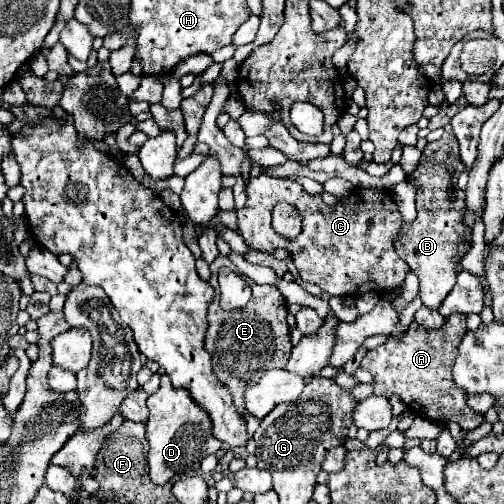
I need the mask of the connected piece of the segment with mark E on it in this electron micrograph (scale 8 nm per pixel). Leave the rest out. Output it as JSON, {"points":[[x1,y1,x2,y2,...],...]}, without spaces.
{"points":[[249,282,249,286,253,288,253,298,239,310,221,310,219,296,215,296,213,304,209,306,209,328,205,336,205,350,211,354,213,372,229,388,239,414,245,414,243,392,247,386,255,384,267,370,283,368,291,354,289,326,285,322,287,302,283,294,275,286,259,286,255,282]]}

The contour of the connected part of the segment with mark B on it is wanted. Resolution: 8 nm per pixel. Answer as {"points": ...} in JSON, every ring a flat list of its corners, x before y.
{"points":[[443,134,437,142,429,142,421,154,421,162,415,172,407,178,417,188,417,216,409,230,401,230,395,238,395,252,409,264,419,278,419,298,429,310,437,310,451,288,459,272,459,242,471,240,471,230,463,226,465,192,455,190,459,174,465,164,459,158,459,144,455,134]]}

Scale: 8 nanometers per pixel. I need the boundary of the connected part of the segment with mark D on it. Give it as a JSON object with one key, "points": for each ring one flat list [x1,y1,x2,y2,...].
{"points":[[167,374,161,376,159,390,147,400,149,420,147,420,147,442,149,442,149,476,151,482,161,486,175,476,183,476,197,470,201,460,215,454,222,443,211,438,211,420,205,410,201,410,189,396,187,390,177,390,171,386]]}

